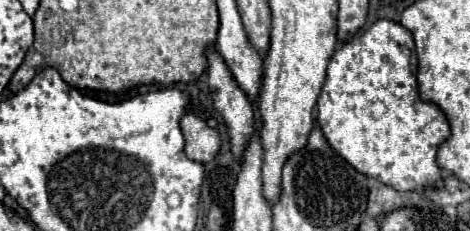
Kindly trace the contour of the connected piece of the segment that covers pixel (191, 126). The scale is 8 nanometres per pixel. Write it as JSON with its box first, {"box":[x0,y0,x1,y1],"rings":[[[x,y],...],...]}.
{"box":[181,114,221,162],"rings":[[[185,114],[181,118],[181,132],[185,138],[185,154],[195,162],[211,162],[219,152],[221,140],[217,130],[209,128],[205,120],[195,114]]]}

